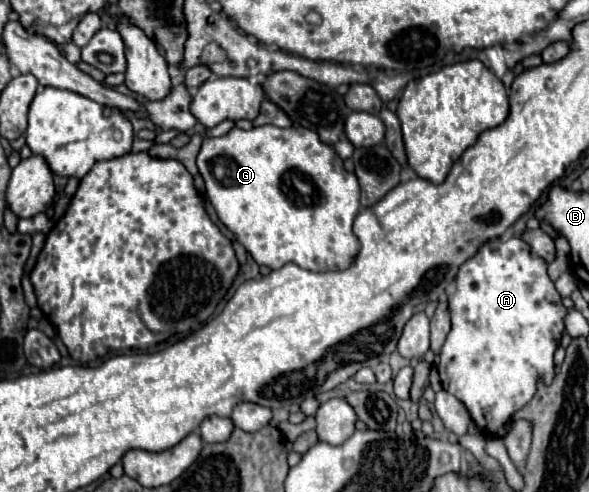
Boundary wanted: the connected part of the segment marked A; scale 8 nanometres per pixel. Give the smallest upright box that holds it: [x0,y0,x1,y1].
[438,237,566,439]

